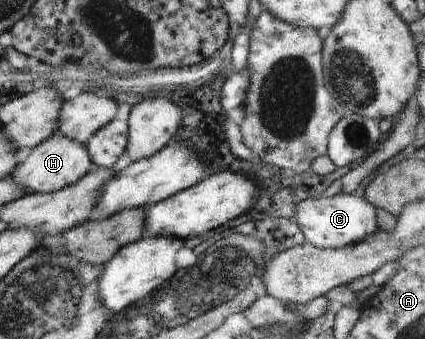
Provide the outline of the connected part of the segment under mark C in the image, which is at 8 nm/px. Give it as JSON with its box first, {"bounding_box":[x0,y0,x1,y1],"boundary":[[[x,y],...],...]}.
{"bounding_box":[293,192,378,249],"boundary":[[[341,192],[333,196],[309,197],[295,205],[293,220],[299,225],[299,231],[307,242],[322,249],[341,249],[347,245],[355,245],[365,237],[378,231],[376,207],[364,197]]]}

